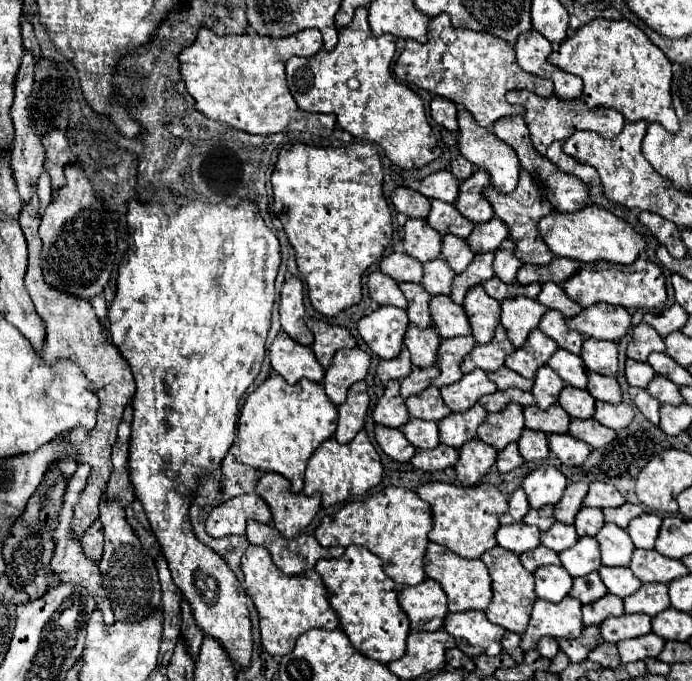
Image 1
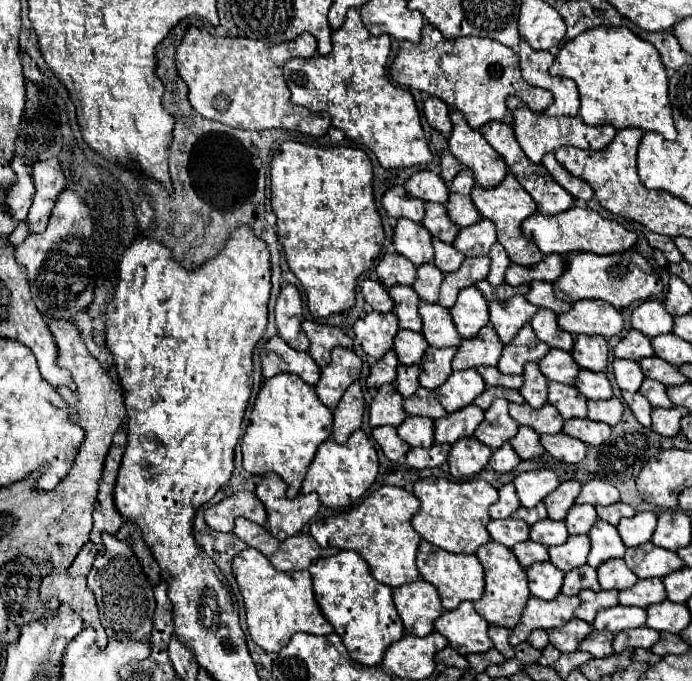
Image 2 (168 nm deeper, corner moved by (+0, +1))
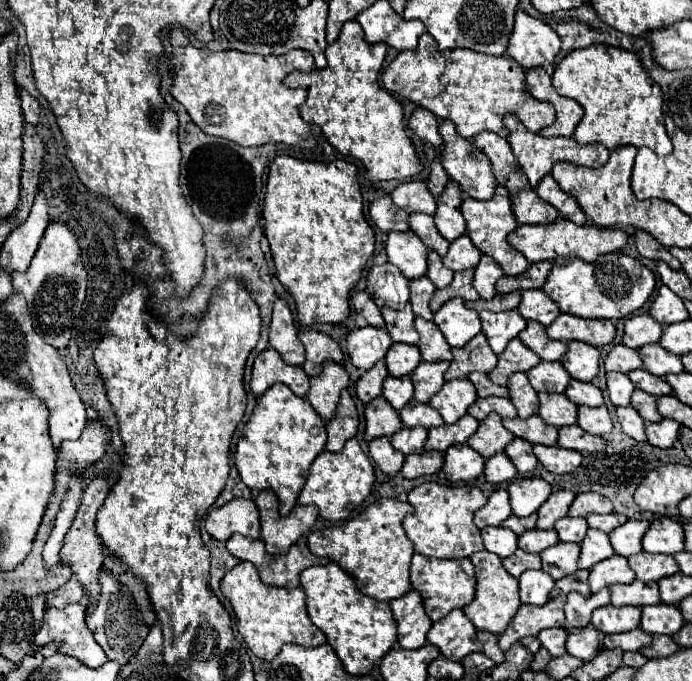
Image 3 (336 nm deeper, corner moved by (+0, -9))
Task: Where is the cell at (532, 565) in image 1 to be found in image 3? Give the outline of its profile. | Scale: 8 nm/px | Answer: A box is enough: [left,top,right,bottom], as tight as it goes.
[504,550,540,578]

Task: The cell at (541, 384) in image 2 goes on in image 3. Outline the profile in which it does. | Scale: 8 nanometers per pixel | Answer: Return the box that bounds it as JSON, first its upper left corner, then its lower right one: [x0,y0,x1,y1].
[508,372,538,418]

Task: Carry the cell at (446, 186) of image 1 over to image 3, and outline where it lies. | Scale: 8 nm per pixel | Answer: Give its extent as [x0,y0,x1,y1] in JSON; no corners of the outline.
[390,182,436,214]

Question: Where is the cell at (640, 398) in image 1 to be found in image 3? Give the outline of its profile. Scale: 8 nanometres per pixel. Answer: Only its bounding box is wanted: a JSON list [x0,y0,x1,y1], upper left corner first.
[616,408,646,442]

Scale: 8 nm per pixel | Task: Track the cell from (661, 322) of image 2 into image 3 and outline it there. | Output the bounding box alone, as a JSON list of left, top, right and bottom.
[622,314,662,350]

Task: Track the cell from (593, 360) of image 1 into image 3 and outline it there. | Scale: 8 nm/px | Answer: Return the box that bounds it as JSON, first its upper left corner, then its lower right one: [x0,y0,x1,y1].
[562,340,598,382]

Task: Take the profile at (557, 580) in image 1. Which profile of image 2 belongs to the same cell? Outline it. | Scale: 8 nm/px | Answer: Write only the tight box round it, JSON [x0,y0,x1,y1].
[528,562,564,600]

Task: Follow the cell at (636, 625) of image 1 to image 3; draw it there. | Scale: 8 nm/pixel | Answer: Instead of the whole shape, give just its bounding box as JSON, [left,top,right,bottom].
[592,606,640,634]

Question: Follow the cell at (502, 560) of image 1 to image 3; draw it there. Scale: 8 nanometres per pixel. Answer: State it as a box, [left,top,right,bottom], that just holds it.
[462,550,520,634]

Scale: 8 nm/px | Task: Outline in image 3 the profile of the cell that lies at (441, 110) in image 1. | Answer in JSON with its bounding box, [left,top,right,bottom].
[408,108,442,148]

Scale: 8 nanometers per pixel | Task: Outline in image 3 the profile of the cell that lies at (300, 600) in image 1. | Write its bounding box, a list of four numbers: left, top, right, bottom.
[220,562,326,662]

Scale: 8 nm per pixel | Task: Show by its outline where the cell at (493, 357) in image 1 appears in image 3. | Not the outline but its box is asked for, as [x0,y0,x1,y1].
[444,334,496,380]

